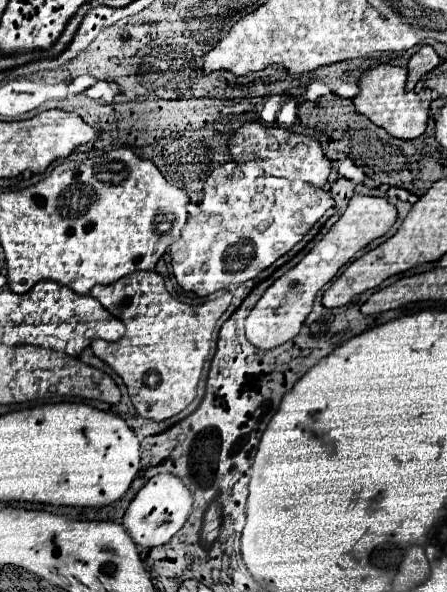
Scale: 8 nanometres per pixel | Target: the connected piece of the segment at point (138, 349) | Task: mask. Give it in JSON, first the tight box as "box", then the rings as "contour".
{"box":[91,271,233,421],"contour":[[[135,271],[111,285],[95,285],[91,289],[91,295],[113,317],[121,319],[127,327],[125,335],[119,341],[109,343],[103,339],[95,339],[91,343],[91,349],[101,361],[105,361],[123,379],[137,413],[141,417],[155,419],[155,421],[165,421],[165,419],[181,413],[197,395],[197,383],[201,377],[203,363],[209,355],[213,327],[215,327],[217,319],[223,315],[223,311],[231,305],[233,295],[229,291],[225,291],[221,297],[205,301],[201,305],[187,305],[187,303],[181,303],[175,297],[171,297],[171,293],[165,289],[163,277],[157,271]]]}

